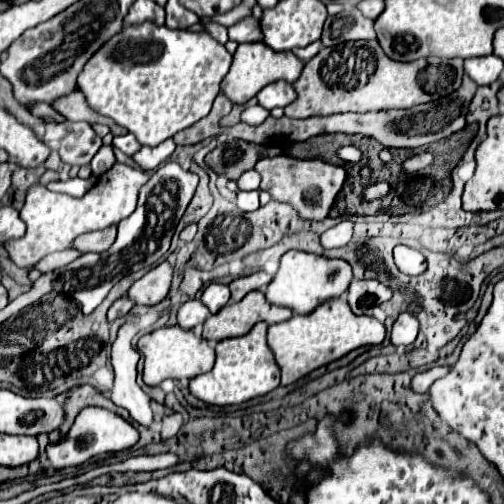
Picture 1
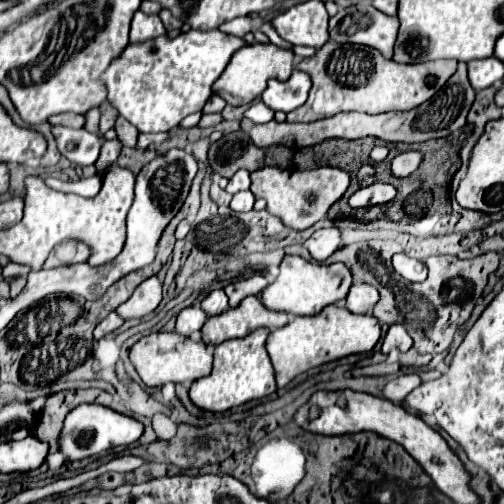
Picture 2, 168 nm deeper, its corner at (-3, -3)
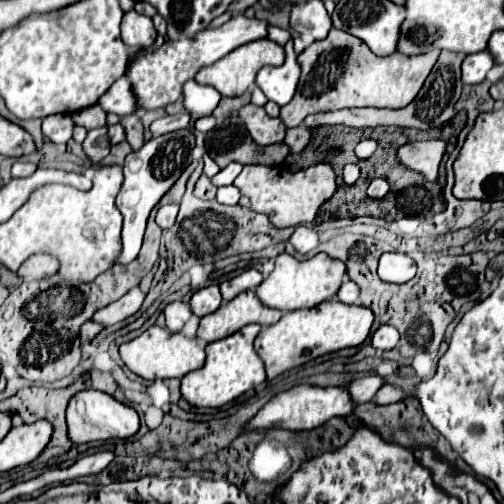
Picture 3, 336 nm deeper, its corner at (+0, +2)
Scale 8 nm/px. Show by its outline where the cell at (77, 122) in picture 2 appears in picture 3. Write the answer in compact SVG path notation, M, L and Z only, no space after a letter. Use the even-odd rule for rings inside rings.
M91 105L91 107L85 107L81 111L75 111L71 115L71 119L75 125L85 127L87 131L91 131L95 127L105 127L105 113L99 105Z

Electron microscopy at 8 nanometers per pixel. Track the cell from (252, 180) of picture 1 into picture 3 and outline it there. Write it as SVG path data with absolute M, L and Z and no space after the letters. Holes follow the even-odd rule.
M229 163L225 169L221 169L211 181L213 181L213 185L215 187L223 187L223 185L231 185L235 179L237 179L237 175L241 173L241 169L243 169L243 165L241 163Z

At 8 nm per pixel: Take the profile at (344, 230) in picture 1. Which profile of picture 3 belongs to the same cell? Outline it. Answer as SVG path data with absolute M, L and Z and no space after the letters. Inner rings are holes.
M301 225L301 227L295 229L295 233L291 237L291 243L299 253L309 253L319 245L319 233L313 227Z

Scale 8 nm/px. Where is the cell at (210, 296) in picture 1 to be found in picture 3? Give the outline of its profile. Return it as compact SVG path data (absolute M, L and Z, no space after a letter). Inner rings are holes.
M209 285L209 287L203 287L203 289L193 293L193 297L191 297L191 311L197 317L203 317L203 315L209 315L209 313L217 311L221 301L223 299L221 299L219 287L217 285Z

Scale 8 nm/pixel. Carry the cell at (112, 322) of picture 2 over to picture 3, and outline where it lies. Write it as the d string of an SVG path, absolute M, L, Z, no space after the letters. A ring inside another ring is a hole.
M93 321L83 323L83 327L81 327L81 343L89 343L101 329L103 327L99 323L93 323Z

